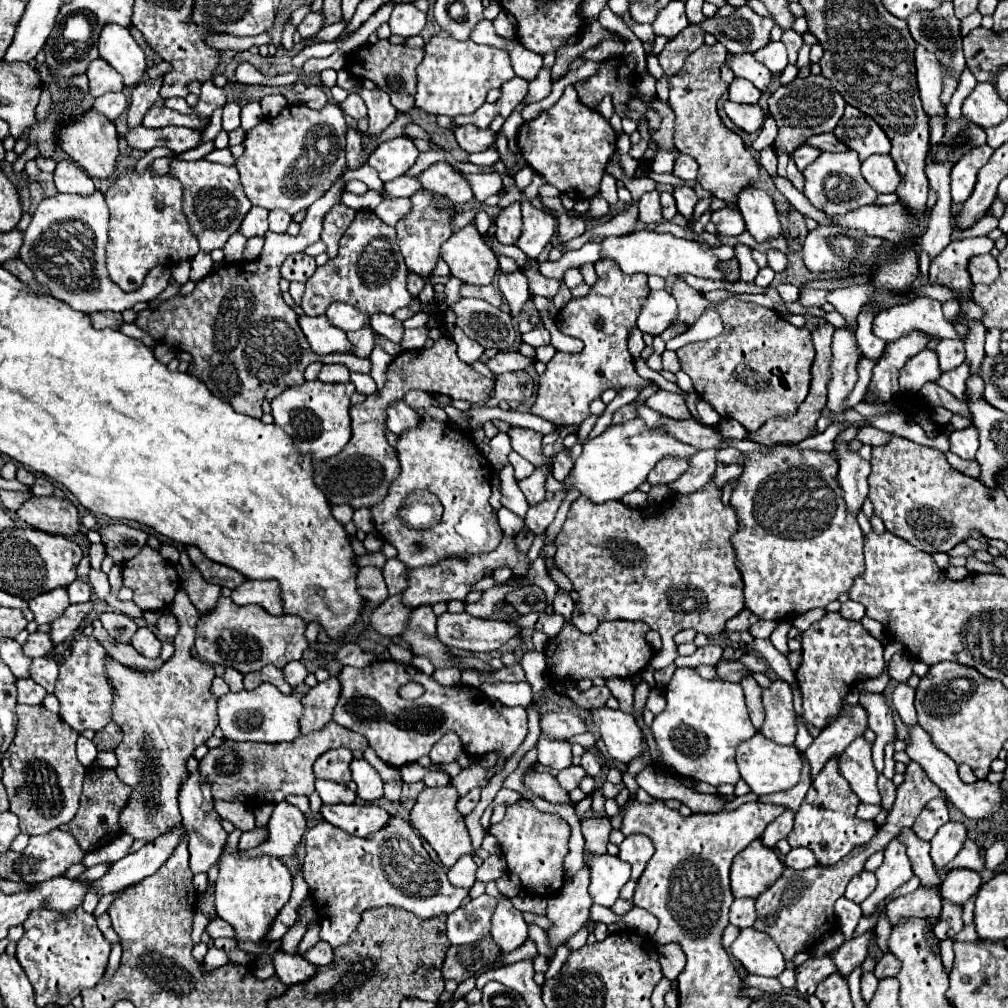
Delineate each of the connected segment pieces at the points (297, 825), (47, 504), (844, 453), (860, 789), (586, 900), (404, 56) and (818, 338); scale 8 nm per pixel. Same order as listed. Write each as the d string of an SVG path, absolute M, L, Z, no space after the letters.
M287 801L275 803L271 821L267 825L269 841L261 843L255 849L245 851L243 857L251 859L259 855L269 855L269 849L277 849L277 857L289 857L295 853L295 847L301 841L305 829L307 829L307 819L295 805Z
M31 497L23 507L19 507L17 517L29 523L33 529L71 537L79 531L81 521L77 507L59 497Z
M835 443L837 463L839 463L839 485L845 491L845 505L849 515L859 515L861 505L869 493L867 477L871 473L869 461L863 461L857 453L851 453L847 445Z
M857 737L841 755L839 771L851 783L851 789L863 803L873 803L881 807L881 813L875 817L875 825L881 827L887 819L887 811L881 805L881 795L877 789L877 771L871 761L871 743L863 737Z
M583 867L573 883L563 885L555 897L549 897L547 919L551 927L545 931L549 937L549 945L557 949L567 939L571 939L589 919L589 909L593 905L589 897L589 871Z
M379 39L375 45L363 45L347 53L345 69L357 79L359 77L371 79L377 87L381 87L391 95L391 103L395 109L411 113L415 107L415 87L417 87L415 69L421 63L421 59L423 59L423 49L407 49L403 45L391 45L389 41Z
M823 323L819 325L811 337L813 337L813 345L815 345L815 359L813 359L813 365L811 365L811 389L809 389L809 395L807 399L801 403L799 411L789 417L789 419L783 419L783 417L775 417L775 419L769 419L759 431L751 433L751 439L757 441L757 443L765 443L765 445L775 445L775 443L795 443L809 437L813 431L815 431L815 423L817 419L821 417L821 409L825 407L827 403L827 381L829 381L829 359L831 359L831 337L833 337L833 331L835 327L831 323Z

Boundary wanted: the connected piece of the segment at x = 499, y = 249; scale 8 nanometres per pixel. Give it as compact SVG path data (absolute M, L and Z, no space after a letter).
M485 233L485 235L483 235L483 239L491 243L491 247L493 247L493 251L495 251L495 253L501 253L501 255L507 255L507 257L513 259L520 270L523 269L523 267L525 267L525 263L529 261L527 255L525 255L521 249L515 247L515 245L511 245L511 247L507 247L507 245L499 245L499 243L497 243L497 239L495 239L495 235Z

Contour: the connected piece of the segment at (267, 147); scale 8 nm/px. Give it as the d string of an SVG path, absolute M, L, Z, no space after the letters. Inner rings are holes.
M327 103L323 109L309 109L307 105L287 105L277 117L265 117L257 127L245 135L245 153L237 159L235 167L241 175L241 185L245 195L253 205L265 209L285 209L289 215L295 215L301 209L307 209L315 199L325 195L331 183L345 169L345 133L347 123L339 105ZM303 157L303 173L295 177L295 163Z

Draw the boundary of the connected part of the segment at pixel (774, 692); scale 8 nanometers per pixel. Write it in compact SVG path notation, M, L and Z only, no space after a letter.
M777 679L761 693L765 723L759 729L761 735L777 745L793 745L795 741L795 711L789 683Z

